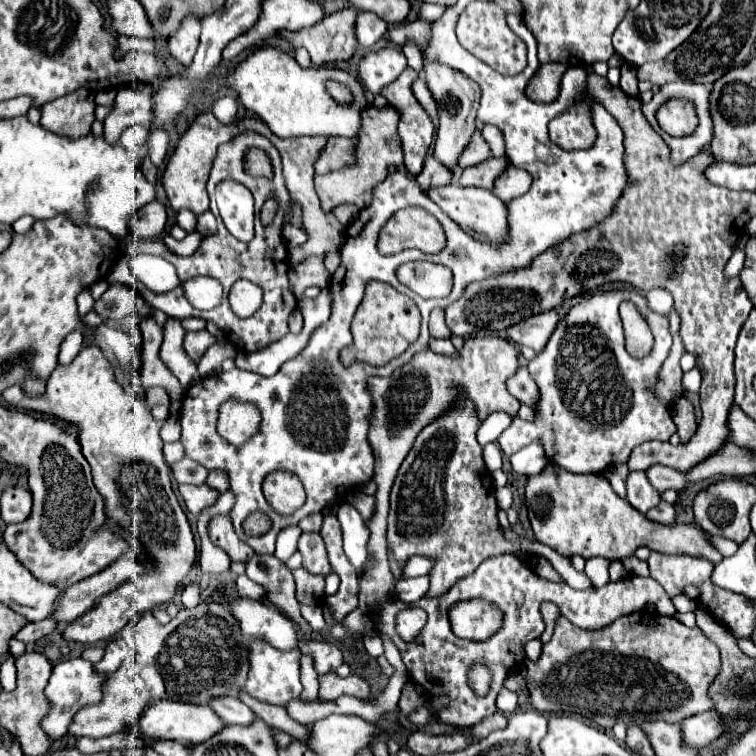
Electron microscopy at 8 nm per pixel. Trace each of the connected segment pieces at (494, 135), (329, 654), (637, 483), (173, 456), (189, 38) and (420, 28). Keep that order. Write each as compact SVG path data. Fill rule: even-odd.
M485 125L481 131L483 139L487 141L489 149L491 150L491 157L505 156L505 143L503 143L503 135L497 127L492 125Z
M319 639L303 641L303 653L311 655L315 659L315 669L319 675L335 671L339 665L343 665L343 653L337 645L325 643Z
M631 471L627 479L627 501L641 513L657 507L661 501L661 493L645 479L643 471Z
M181 441L165 443L165 445L163 445L163 455L165 455L167 463L169 463L169 465L173 465L173 463L177 463L177 461L181 461L181 459L185 457L185 449L183 449Z
M189 15L189 19L185 19L185 23L181 23L181 27L167 39L171 55L181 65L191 63L191 59L197 51L197 45L199 45L199 29L201 29L201 21L193 19L193 15Z
M421 19L413 21L413 23L403 23L395 29L389 29L385 39L397 49L405 47L405 43L409 43L409 41L415 41L419 51L423 53L423 49L427 47L427 41L429 41L429 27L431 25L433 25L431 21L421 21Z

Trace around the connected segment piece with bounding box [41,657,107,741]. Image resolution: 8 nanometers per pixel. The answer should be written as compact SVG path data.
M77 657L77 659L67 659L67 661L59 661L53 667L51 679L45 687L45 697L49 701L49 711L45 715L45 719L41 721L41 729L45 731L45 735L49 735L51 741L59 741L67 729L69 723L73 721L73 715L87 705L99 703L101 695L103 695L103 685L107 681L107 675L99 675L93 667L93 663Z

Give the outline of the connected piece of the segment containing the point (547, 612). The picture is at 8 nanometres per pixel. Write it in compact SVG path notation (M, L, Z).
M541 603L541 615L543 615L543 621L545 621L545 631L539 639L541 639L541 643L547 643L553 635L553 623L561 613L553 603Z

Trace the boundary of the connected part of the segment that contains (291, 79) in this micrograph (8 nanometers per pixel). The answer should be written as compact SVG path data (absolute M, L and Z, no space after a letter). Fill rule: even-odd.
M263 47L251 53L233 75L227 77L215 77L205 83L207 93L215 93L221 85L233 87L241 99L241 103L251 109L259 119L263 119L269 129L277 137L301 137L301 135L337 135L355 139L361 131L361 111L367 105L365 87L361 87L361 81L353 75L349 75L343 69L337 67L307 67L301 69L297 63L293 63L293 57L283 53L275 47ZM325 79L337 79L351 87L355 101L349 107L337 105L329 93L325 91Z

